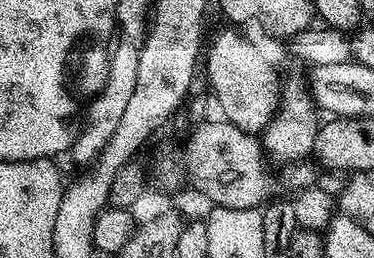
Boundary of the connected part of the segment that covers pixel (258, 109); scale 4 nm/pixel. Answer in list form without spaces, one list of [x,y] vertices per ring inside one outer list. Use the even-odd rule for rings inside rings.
[[[223,31],[216,37],[208,53],[206,50],[205,62],[210,90],[223,110],[222,118],[254,136],[266,131],[281,106],[281,86],[274,65],[263,56],[262,49],[235,31]]]

